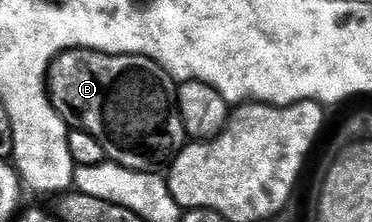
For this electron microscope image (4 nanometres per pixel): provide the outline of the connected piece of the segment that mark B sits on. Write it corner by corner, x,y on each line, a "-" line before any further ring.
69,48
48,67
46,95
69,129
94,134
94,138
102,142
109,161
131,171
155,173
171,165
177,152
189,143
176,97
177,87
177,81
168,76
162,66
145,56
111,56
89,48

